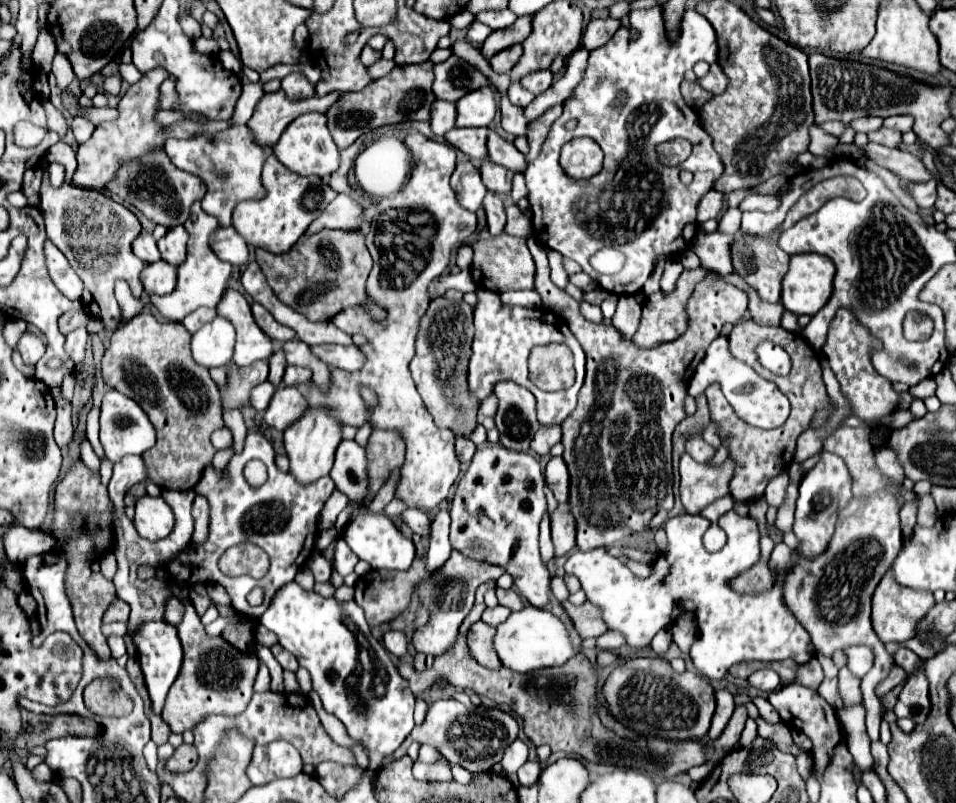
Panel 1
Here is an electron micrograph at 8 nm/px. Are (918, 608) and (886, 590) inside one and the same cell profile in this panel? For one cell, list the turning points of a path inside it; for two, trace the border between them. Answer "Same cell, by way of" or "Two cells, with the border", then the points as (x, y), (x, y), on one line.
Same cell, by way of (902, 598)

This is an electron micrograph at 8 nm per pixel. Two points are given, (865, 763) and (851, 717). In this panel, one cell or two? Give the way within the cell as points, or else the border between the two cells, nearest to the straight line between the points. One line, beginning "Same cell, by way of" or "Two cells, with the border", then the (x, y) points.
Same cell, by way of (857, 740)

